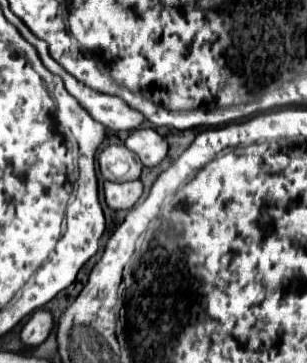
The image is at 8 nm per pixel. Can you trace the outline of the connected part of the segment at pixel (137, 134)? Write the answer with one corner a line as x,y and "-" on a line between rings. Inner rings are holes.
141,127
141,129
133,131
127,137
125,145
141,159
141,163
145,167
159,165
169,151
167,141
155,129
149,129
149,127

